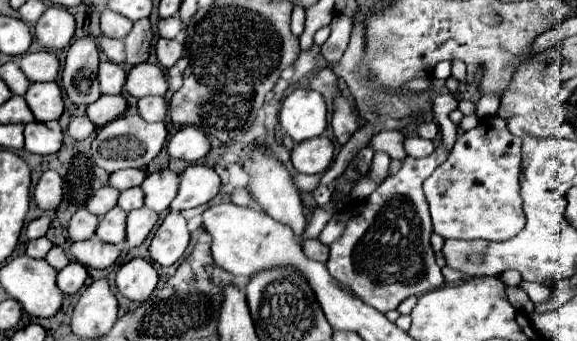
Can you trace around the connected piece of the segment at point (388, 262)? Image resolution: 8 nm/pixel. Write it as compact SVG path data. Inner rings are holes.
M441 143L429 157L405 157L403 167L395 175L387 177L365 201L357 203L345 233L329 247L327 269L331 277L381 313L397 309L411 295L419 297L443 285L443 275L429 243L433 227L421 185L449 153L451 149Z

